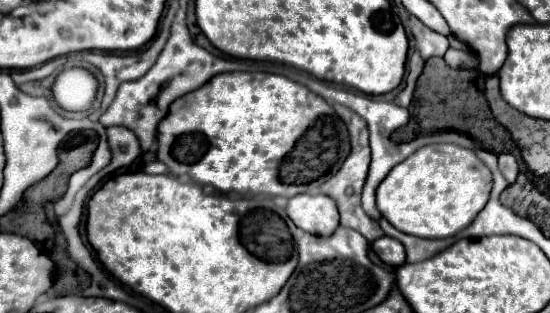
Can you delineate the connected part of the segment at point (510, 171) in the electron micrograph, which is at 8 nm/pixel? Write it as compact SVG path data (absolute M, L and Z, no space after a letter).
M500 153L500 155L498 155L498 167L500 167L502 175L508 179L508 183L514 183L514 181L516 181L518 161L516 161L514 155L510 155L510 153Z

